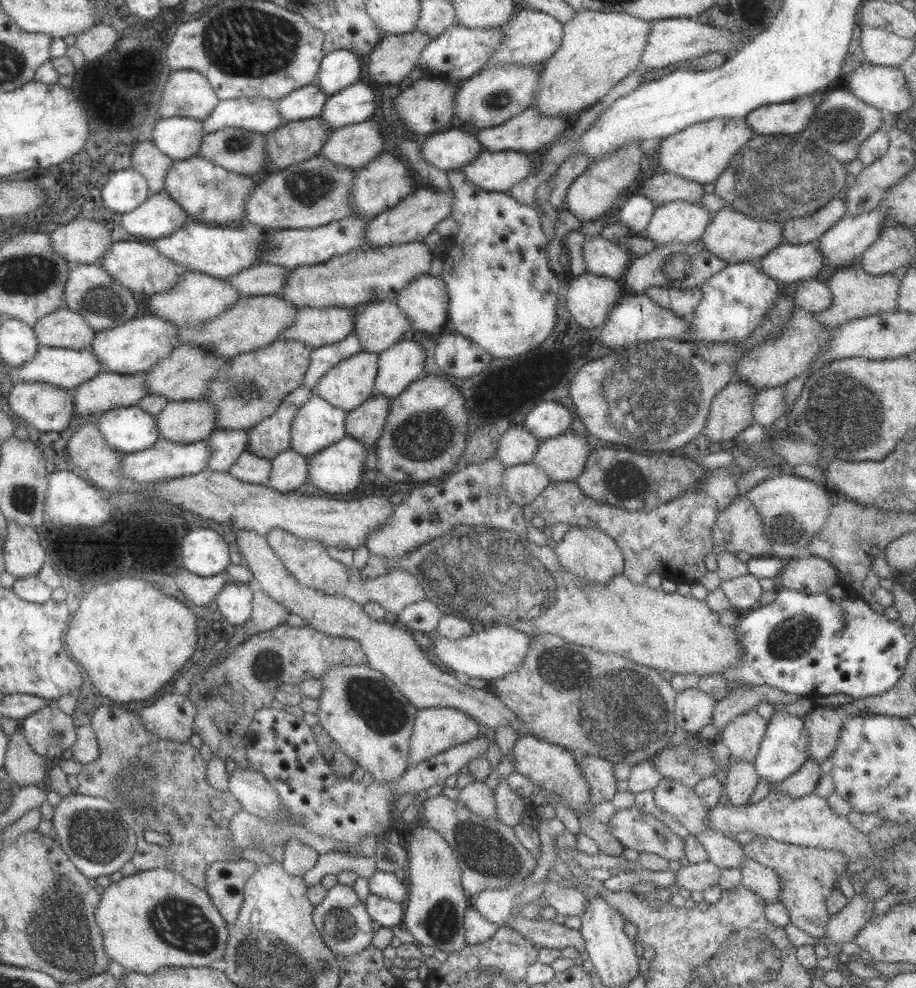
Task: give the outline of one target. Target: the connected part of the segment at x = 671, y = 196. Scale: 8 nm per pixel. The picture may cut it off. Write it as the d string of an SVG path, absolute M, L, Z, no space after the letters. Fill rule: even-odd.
M658 171L649 180L643 182L641 194L657 205L682 200L690 203L697 203L704 194L701 184L683 180L681 176Z

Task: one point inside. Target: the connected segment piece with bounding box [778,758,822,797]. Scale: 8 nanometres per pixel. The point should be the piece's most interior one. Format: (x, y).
(803, 781)

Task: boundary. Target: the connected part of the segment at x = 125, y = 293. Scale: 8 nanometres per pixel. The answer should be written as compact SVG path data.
M98 264L91 265L72 265L72 269L69 271L69 276L65 281L64 291L64 303L69 310L77 312L84 319L85 322L96 332L103 330L109 330L115 328L120 324L125 324L128 320L141 313L141 297L136 295L132 290L129 290L126 286L118 283L112 276L109 276Z

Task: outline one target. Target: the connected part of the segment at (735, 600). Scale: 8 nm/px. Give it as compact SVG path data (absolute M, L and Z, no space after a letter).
M749 573L732 580L720 581L719 588L728 599L730 608L740 614L750 610L760 600L762 593L758 579Z

